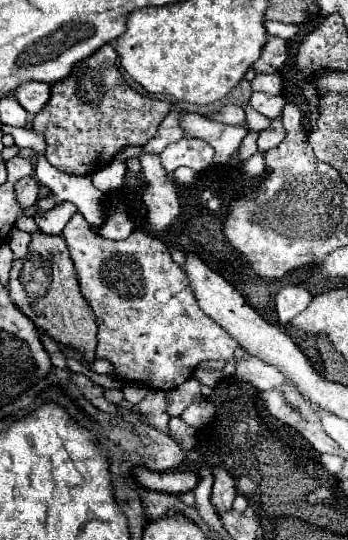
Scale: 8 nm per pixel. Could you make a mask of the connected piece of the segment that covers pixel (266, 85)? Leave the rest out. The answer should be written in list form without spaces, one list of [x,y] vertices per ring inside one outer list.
[[[256,74],[256,78],[250,82],[252,90],[268,92],[268,94],[280,94],[282,80],[278,74]]]

